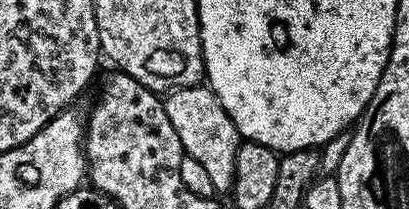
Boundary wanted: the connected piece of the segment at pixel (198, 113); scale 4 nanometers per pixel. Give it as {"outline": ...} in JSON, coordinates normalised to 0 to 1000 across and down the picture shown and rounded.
{"outline":[[[506,407],[477,416],[433,416],[399,459],[406,560],[416,560],[416,598],[425,598],[425,636],[435,636],[435,675],[445,675],[452,746],[484,770],[504,804],[504,833],[531,923],[565,919],[572,866],[572,770],[592,679],[584,617],[572,579],[543,522],[543,483]]]}

